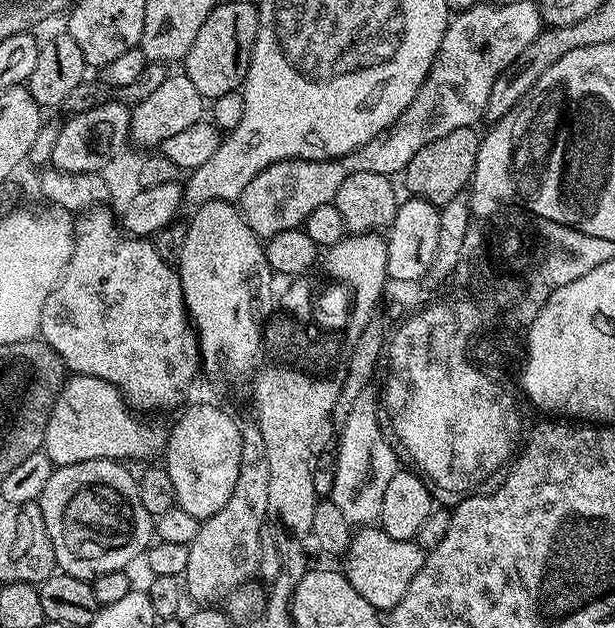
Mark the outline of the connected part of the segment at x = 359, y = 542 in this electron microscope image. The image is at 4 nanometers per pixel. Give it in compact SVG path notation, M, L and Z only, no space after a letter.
M370 524L360 527L354 533L347 553L344 555L343 573L345 579L379 612L388 612L403 600L407 588L411 588L411 580L425 563L426 551L417 545L416 541L391 540L380 525Z

